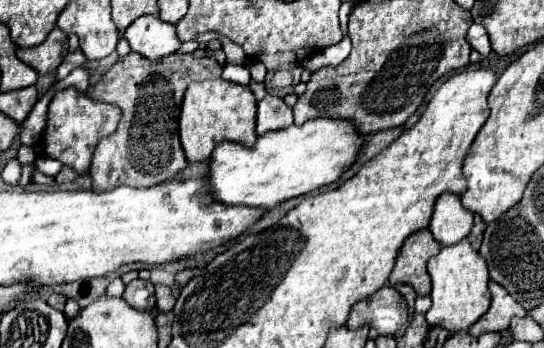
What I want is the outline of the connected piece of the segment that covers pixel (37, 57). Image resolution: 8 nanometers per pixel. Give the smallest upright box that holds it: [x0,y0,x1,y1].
[17,27,69,73]

